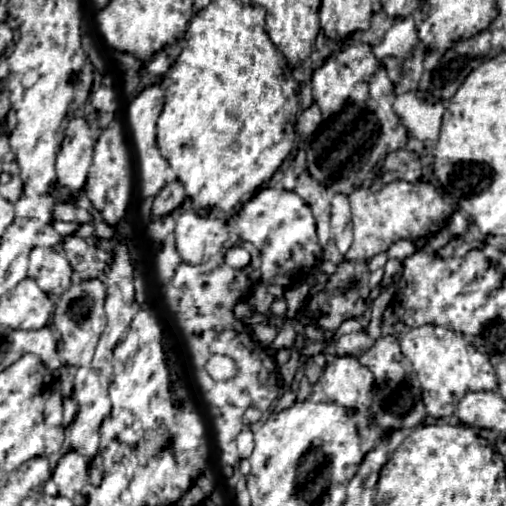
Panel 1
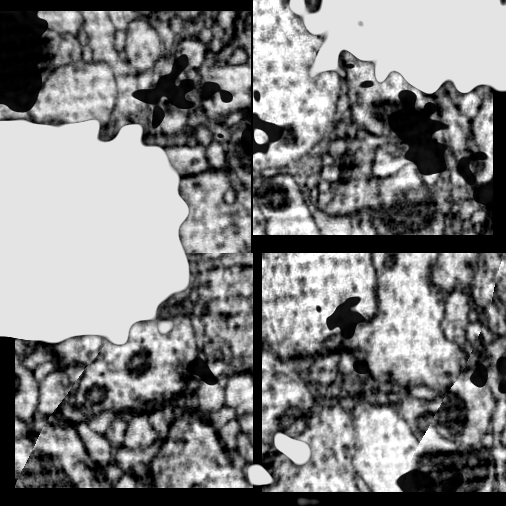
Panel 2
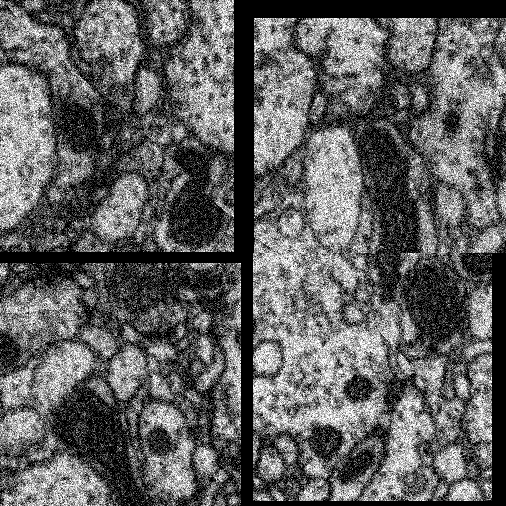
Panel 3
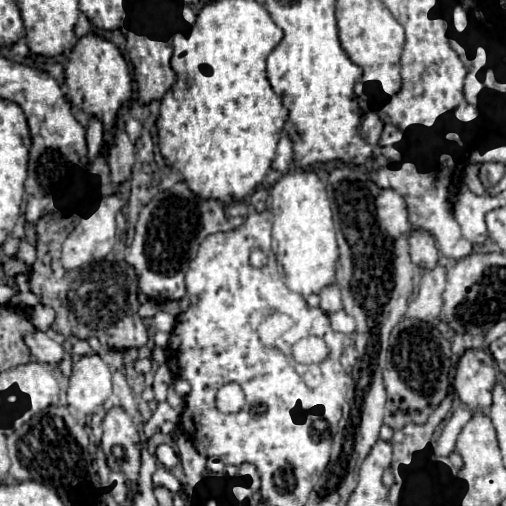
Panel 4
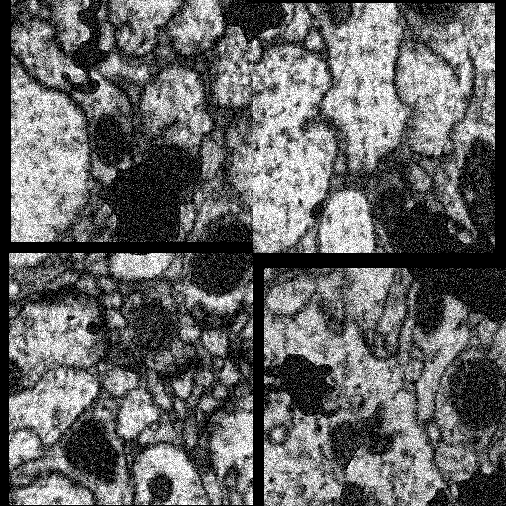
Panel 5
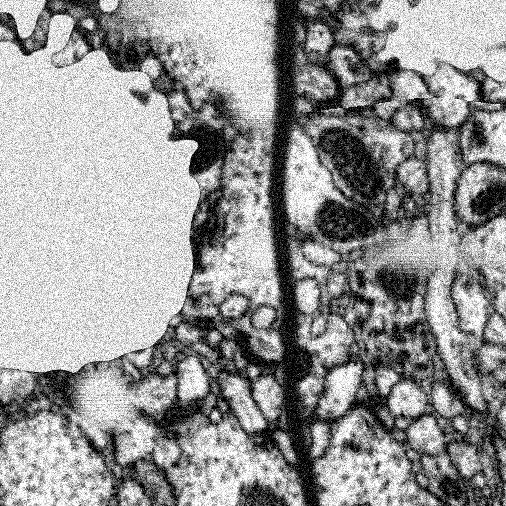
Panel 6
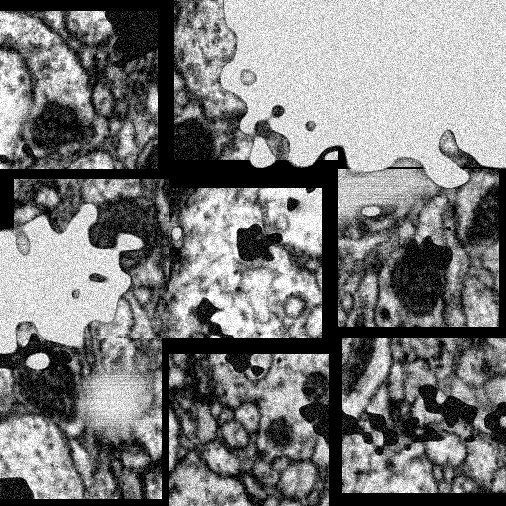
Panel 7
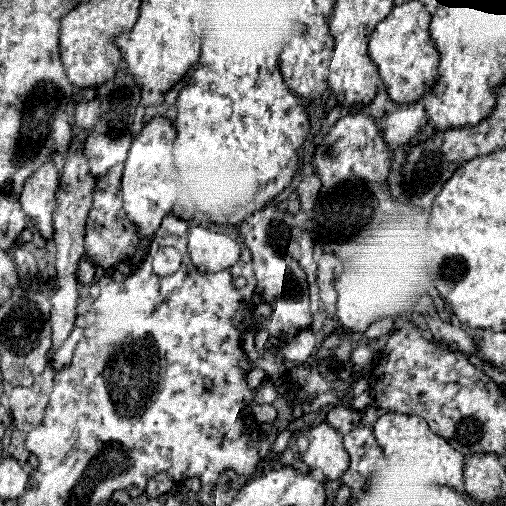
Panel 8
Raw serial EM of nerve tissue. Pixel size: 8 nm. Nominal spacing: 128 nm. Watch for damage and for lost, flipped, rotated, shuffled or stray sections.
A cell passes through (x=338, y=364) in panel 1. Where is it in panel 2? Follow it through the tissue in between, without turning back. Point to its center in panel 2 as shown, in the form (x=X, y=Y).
(x=144, y=48)

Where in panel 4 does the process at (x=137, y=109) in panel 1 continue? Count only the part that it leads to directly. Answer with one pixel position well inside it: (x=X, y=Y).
(x=304, y=241)

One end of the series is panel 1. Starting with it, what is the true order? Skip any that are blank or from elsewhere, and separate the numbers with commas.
1, 8, 5, 3, 4, 7, 6, 2

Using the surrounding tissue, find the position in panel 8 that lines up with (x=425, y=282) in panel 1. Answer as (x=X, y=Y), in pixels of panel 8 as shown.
(x=405, y=368)

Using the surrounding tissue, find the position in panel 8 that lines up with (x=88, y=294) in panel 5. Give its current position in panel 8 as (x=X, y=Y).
(x=403, y=336)

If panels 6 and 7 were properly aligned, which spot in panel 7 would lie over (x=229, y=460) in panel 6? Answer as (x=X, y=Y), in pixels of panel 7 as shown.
(x=192, y=489)

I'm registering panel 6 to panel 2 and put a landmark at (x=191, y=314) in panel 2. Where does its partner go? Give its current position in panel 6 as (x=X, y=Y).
(x=344, y=318)

